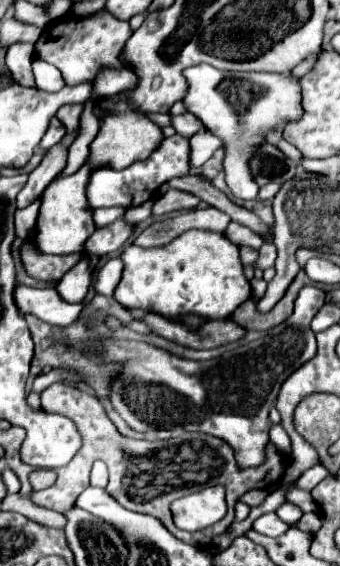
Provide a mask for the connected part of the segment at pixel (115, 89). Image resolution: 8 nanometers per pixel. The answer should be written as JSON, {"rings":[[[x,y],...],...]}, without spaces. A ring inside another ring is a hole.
{"rings":[[[104,68],[94,80],[94,94],[98,98],[132,92],[138,86],[138,78],[132,70],[110,70]]]}

